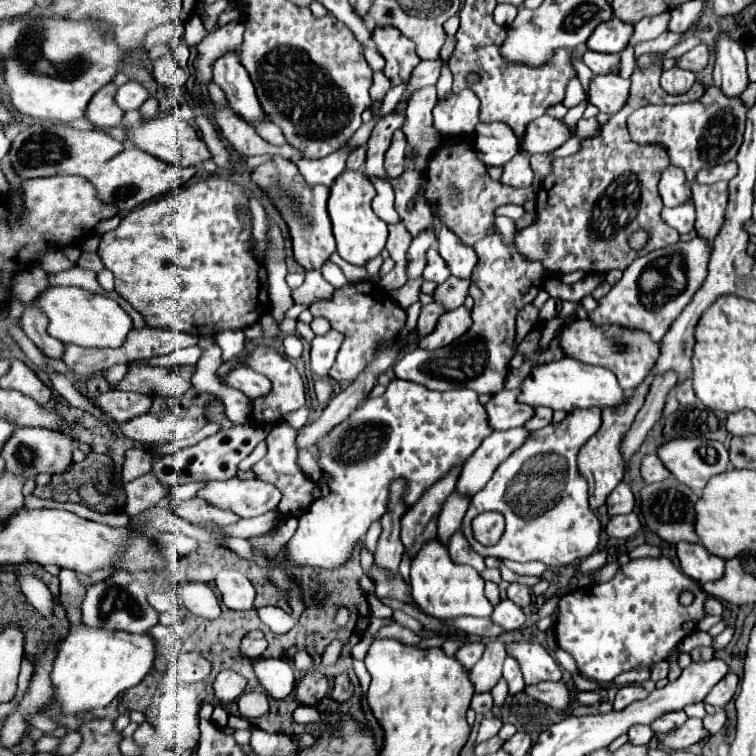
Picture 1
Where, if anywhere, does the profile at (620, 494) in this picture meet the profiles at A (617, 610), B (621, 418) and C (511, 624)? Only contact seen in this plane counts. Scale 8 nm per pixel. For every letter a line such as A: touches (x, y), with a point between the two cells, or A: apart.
A: apart
B: touches (611, 492)
C: apart

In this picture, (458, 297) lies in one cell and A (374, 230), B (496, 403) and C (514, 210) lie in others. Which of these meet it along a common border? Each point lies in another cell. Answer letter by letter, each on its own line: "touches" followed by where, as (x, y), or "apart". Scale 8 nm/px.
A: apart
B: apart
C: apart

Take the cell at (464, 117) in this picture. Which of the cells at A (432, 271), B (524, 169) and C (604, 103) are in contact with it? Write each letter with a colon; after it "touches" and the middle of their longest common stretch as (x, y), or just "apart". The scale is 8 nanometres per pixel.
A: apart
B: apart
C: apart

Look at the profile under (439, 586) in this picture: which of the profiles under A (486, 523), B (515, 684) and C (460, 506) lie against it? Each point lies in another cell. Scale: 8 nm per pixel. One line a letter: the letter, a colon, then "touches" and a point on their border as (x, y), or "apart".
A: apart
B: apart
C: touches (440, 542)

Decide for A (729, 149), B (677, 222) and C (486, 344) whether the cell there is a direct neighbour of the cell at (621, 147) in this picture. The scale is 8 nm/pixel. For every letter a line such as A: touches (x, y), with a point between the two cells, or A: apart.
A: touches (658, 105)
B: touches (665, 220)
C: touches (530, 259)

